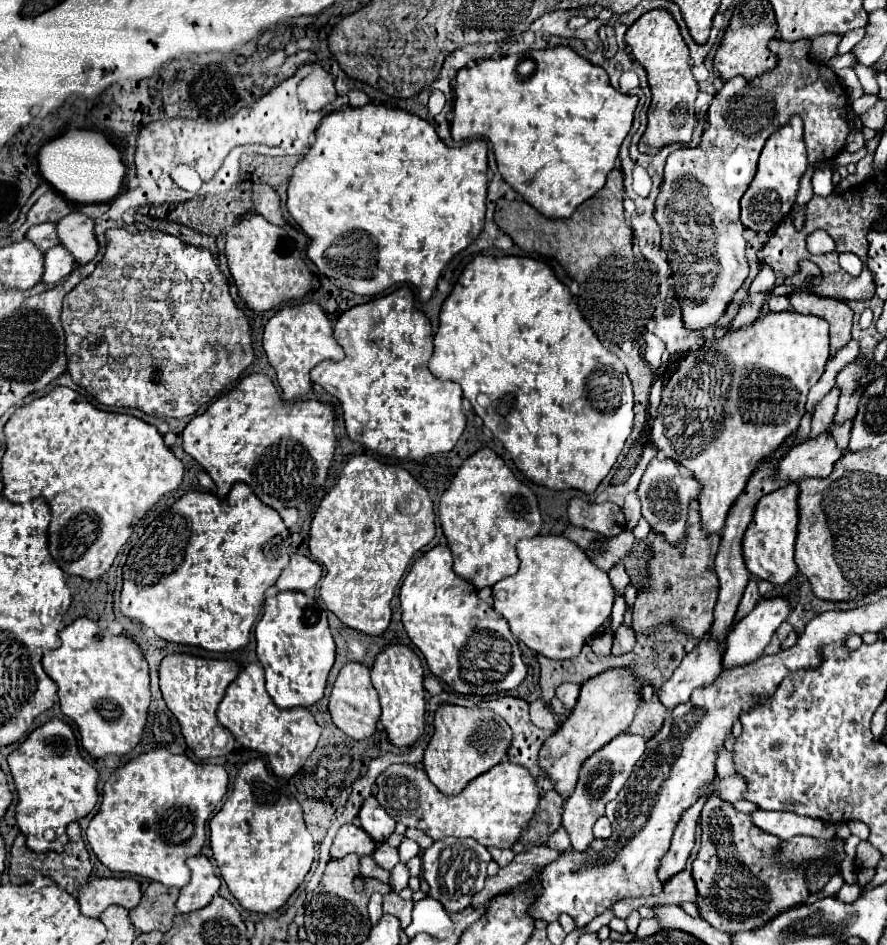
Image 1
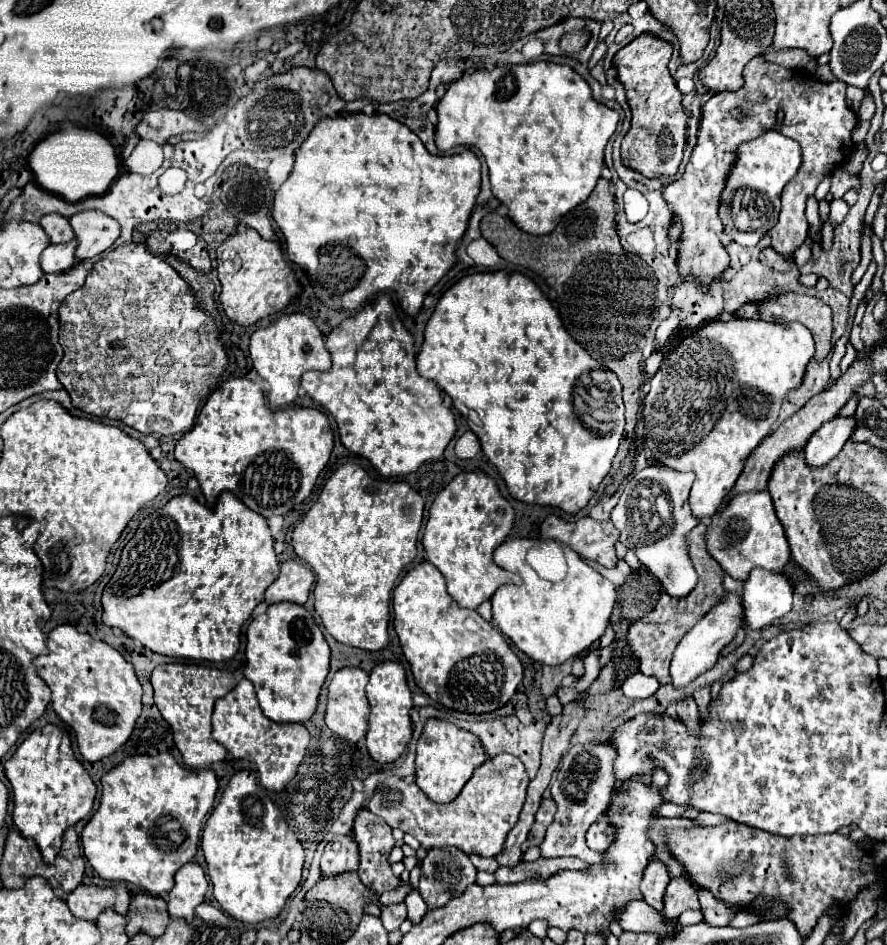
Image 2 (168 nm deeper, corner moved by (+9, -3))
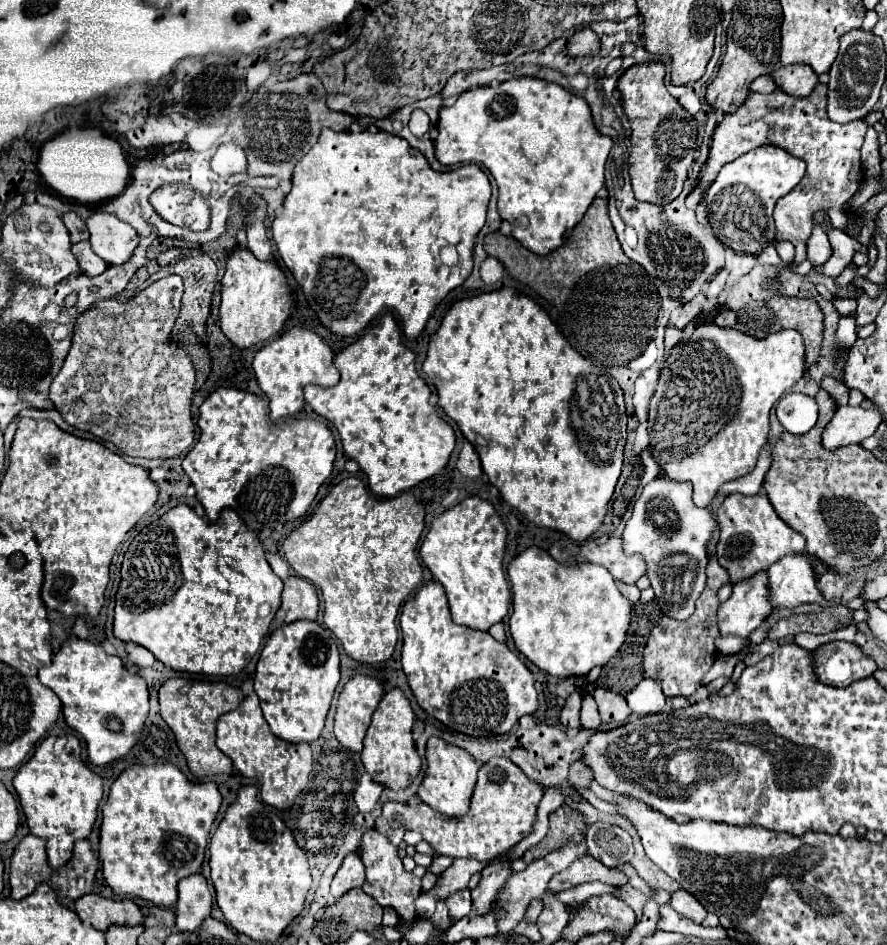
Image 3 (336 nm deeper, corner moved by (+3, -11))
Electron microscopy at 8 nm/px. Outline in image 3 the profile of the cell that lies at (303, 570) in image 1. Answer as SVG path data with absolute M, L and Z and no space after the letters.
M290 576L286 580L282 592L282 610L286 612L286 624L296 620L316 620L318 604L320 600L316 588L308 580L300 576Z

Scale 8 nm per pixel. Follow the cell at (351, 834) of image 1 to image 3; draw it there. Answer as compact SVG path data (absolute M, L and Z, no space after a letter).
M348 854L332 880L332 896L342 898L348 890L360 888L362 884L364 884L364 864L360 862L358 854Z

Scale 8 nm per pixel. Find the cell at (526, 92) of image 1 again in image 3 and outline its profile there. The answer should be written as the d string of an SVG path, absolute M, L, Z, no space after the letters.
M514 78L498 86L474 88L460 94L452 106L440 110L436 130L436 160L444 166L460 162L486 166L498 184L500 218L514 224L512 236L540 256L564 244L592 204L596 192L604 186L604 166L614 144L612 138L598 134L582 96L538 78Z

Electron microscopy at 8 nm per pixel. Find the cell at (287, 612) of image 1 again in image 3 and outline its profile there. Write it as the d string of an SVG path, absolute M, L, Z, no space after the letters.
M310 620L274 630L260 652L254 674L254 690L272 734L292 744L312 742L320 736L338 682L340 654L336 640L330 630Z

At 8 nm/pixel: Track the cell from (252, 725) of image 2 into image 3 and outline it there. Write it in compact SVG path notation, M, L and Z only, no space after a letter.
M250 694L244 698L244 702L224 714L216 724L216 746L232 760L234 768L246 776L252 778L260 788L260 798L264 804L288 810L296 796L304 790L308 784L308 776L312 770L312 750L308 742L300 744L288 744L280 738L276 738L260 710L260 702L256 694Z

